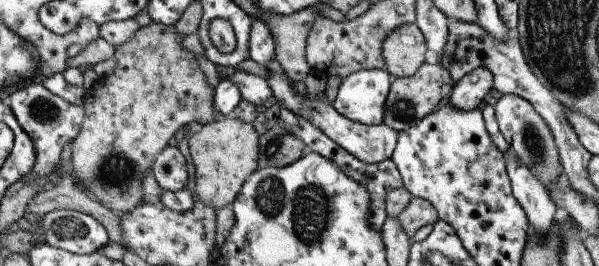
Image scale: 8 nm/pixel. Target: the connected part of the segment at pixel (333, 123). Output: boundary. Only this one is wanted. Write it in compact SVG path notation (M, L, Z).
M272 59L265 66L268 71L267 83L272 89L275 100L284 108L288 108L296 117L308 119L316 128L324 131L337 145L347 150L352 156L355 156L363 163L372 165L381 163L386 159L390 159L397 145L399 132L388 126L386 123L368 126L348 120L342 116L334 107L333 103L329 103L325 98L309 99L304 95L297 94L292 87L284 69L276 59Z

